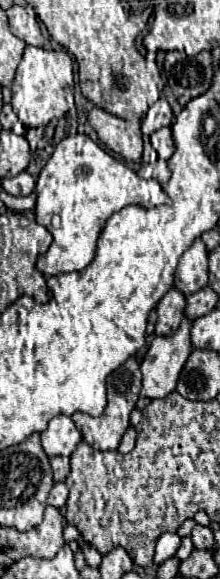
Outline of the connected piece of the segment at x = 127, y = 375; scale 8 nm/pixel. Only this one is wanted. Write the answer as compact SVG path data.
M134 354L134 356L130 356L122 366L118 366L108 376L108 406L106 406L106 410L104 410L102 416L94 418L94 416L88 416L84 412L72 414L74 424L82 432L82 440L88 442L90 446L94 446L98 450L116 450L118 448L118 444L120 444L126 428L130 426L130 414L136 408L136 402L140 398L140 386L142 386L140 362L142 362L142 356Z

